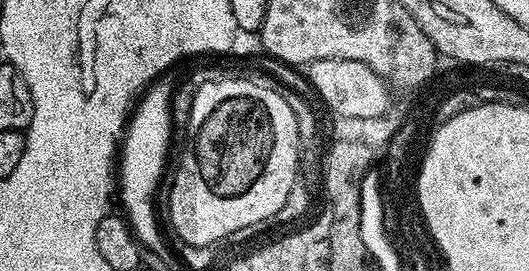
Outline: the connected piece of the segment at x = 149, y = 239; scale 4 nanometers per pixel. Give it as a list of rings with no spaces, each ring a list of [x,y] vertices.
[[[158,77],[143,95],[140,96],[129,120],[122,140],[122,150],[118,155],[118,199],[124,202],[122,208],[132,231],[143,246],[149,247],[153,251],[160,251],[160,255],[174,255],[173,248],[167,238],[160,236],[160,223],[156,220],[156,190],[160,187],[160,178],[164,175],[164,162],[168,159],[168,151],[172,147],[172,92],[174,83],[168,77]]]

